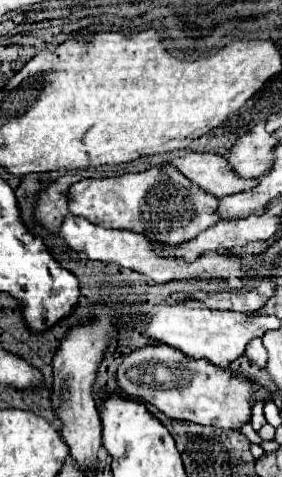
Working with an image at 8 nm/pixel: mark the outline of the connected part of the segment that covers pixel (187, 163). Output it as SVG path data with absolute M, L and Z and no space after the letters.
M188 152L178 158L170 158L160 166L178 168L192 184L198 184L204 192L210 192L216 198L226 194L236 194L248 190L256 184L256 180L240 178L228 164L224 156L210 152Z

